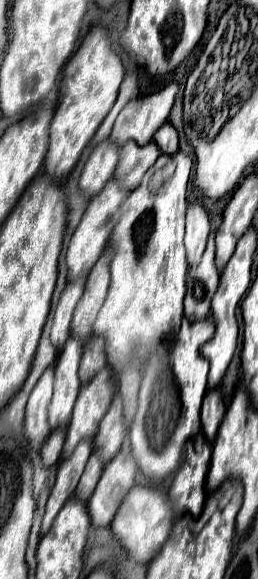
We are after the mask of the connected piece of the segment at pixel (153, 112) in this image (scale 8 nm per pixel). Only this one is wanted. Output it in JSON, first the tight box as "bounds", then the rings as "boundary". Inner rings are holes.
{"bounds":[111,84,177,146],"boundary":[[[167,84],[159,94],[151,94],[147,98],[139,98],[129,102],[111,132],[113,142],[123,146],[125,142],[133,140],[139,146],[149,144],[153,134],[167,122],[167,116],[171,112],[173,100],[177,94],[177,84]]]}

